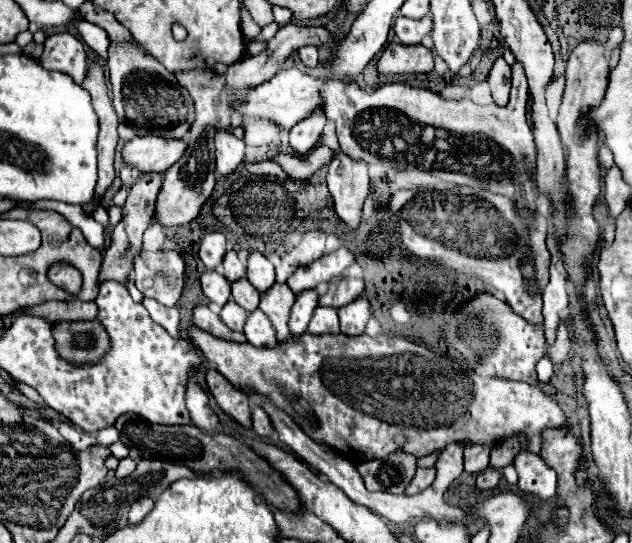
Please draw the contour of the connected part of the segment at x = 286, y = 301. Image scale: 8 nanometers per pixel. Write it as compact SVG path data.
M274 283L272 289L268 289L268 293L262 293L262 297L260 297L260 309L272 321L272 325L278 333L278 341L284 341L290 335L288 315L294 305L294 297L296 295L288 289L288 285L280 285L280 283Z

